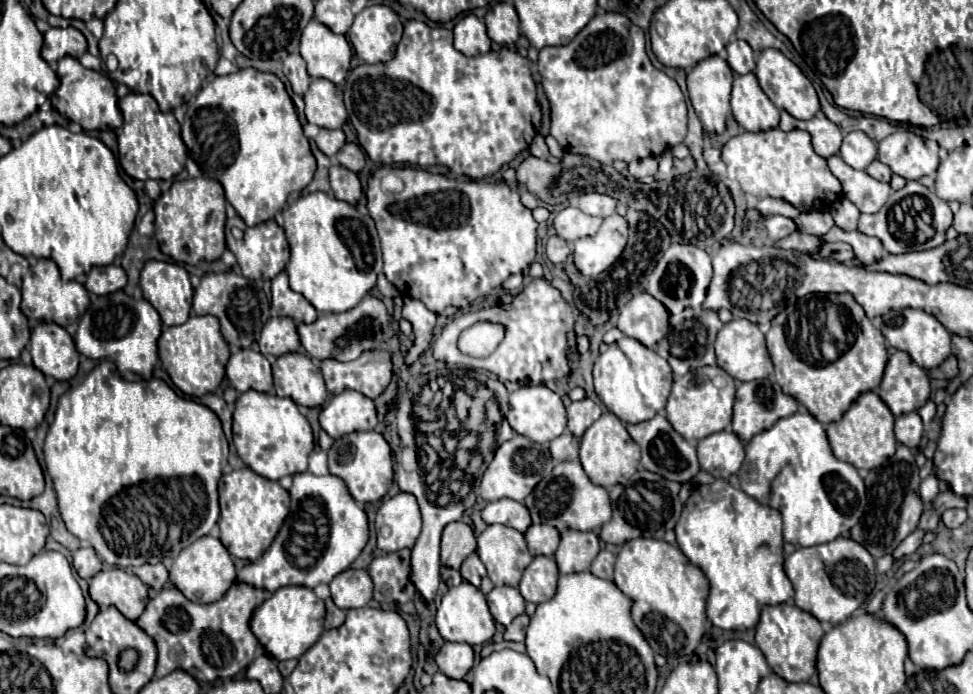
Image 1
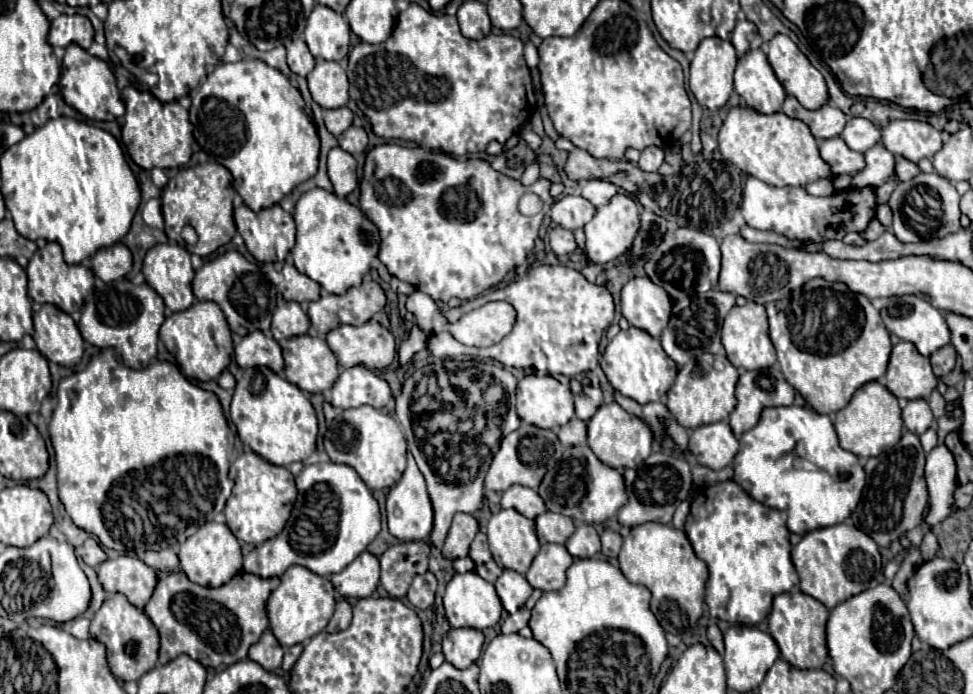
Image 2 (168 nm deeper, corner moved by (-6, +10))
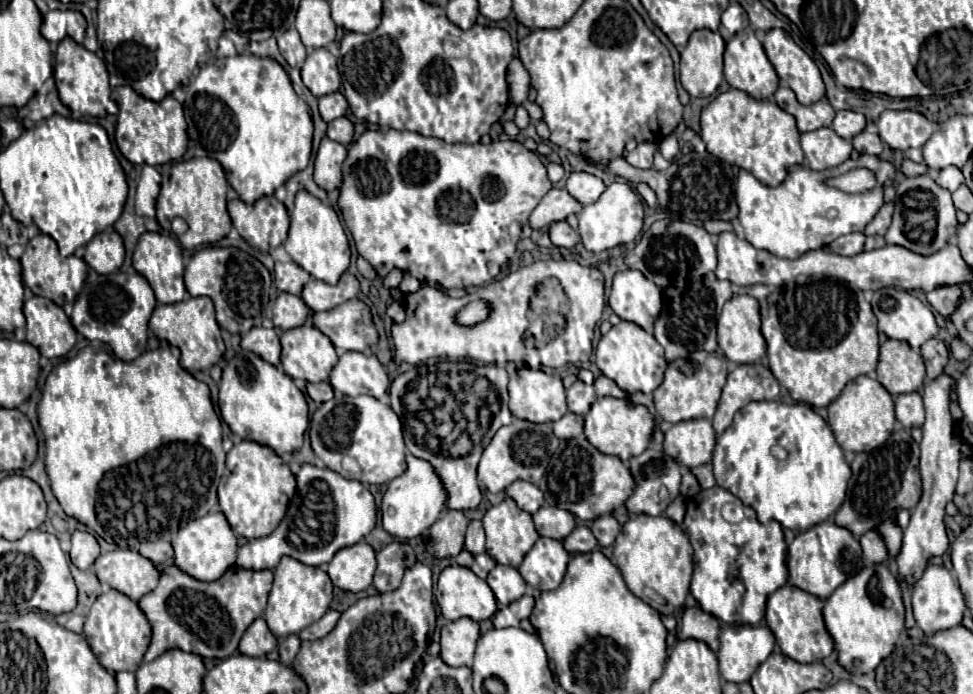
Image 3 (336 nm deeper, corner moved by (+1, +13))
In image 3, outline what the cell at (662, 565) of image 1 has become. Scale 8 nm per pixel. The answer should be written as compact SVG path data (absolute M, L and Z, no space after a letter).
M633 515L623 525L613 547L615 547L615 551L613 551L615 565L621 569L623 579L625 579L625 583L633 595L643 599L647 605L657 609L661 615L673 615L673 611L685 603L685 597L689 593L691 573L693 573L693 549L691 549L689 537L685 535L685 531L675 521L671 521L665 515L659 515L659 517Z

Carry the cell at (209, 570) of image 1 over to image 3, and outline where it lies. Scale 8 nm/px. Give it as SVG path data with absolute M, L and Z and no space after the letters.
M207 513L195 521L189 521L173 541L175 565L199 581L219 579L237 559L237 537L233 535L223 513Z

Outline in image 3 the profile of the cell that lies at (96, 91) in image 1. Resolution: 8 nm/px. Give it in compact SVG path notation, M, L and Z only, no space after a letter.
M65 37L59 43L59 49L55 53L55 83L59 89L59 97L63 105L67 105L71 111L81 115L93 115L93 117L105 117L105 115L117 115L117 103L111 99L111 87L109 87L109 75L105 69L105 63L95 53L87 51L83 45L75 43L71 37Z

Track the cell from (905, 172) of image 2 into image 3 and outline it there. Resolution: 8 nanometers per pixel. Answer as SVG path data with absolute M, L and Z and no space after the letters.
M905 159L903 165L901 165L901 171L903 171L907 177L917 177L917 175L925 175L929 169L927 169L923 163L915 163L915 161Z

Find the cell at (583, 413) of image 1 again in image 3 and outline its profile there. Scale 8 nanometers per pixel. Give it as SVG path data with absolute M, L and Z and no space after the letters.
M575 381L567 389L567 405L573 413L579 413L579 415L585 415L589 411L595 397L597 397L595 389L591 385L585 385L583 381Z

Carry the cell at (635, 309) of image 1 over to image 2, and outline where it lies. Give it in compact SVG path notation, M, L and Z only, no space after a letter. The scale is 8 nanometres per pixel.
M648 276L632 278L622 288L622 316L636 328L646 330L650 336L660 338L672 312L670 296L658 288Z

